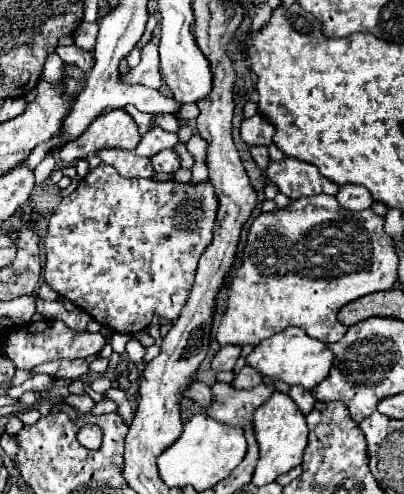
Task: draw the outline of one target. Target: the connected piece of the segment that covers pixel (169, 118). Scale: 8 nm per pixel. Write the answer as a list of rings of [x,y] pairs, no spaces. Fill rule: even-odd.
[[[155,114],[157,126],[167,130],[167,132],[177,132],[179,130],[179,120],[175,114]]]

